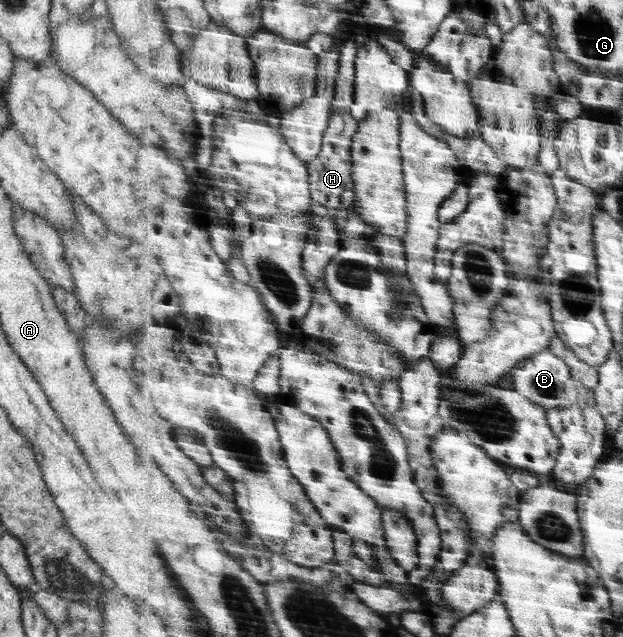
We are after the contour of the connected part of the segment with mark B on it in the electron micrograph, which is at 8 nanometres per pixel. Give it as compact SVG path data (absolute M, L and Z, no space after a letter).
M551 349L530 356L526 362L513 371L515 388L521 393L539 402L549 411L575 405L585 407L598 406L598 400L594 389L589 388L580 380L576 380L573 369L569 363L556 355Z

